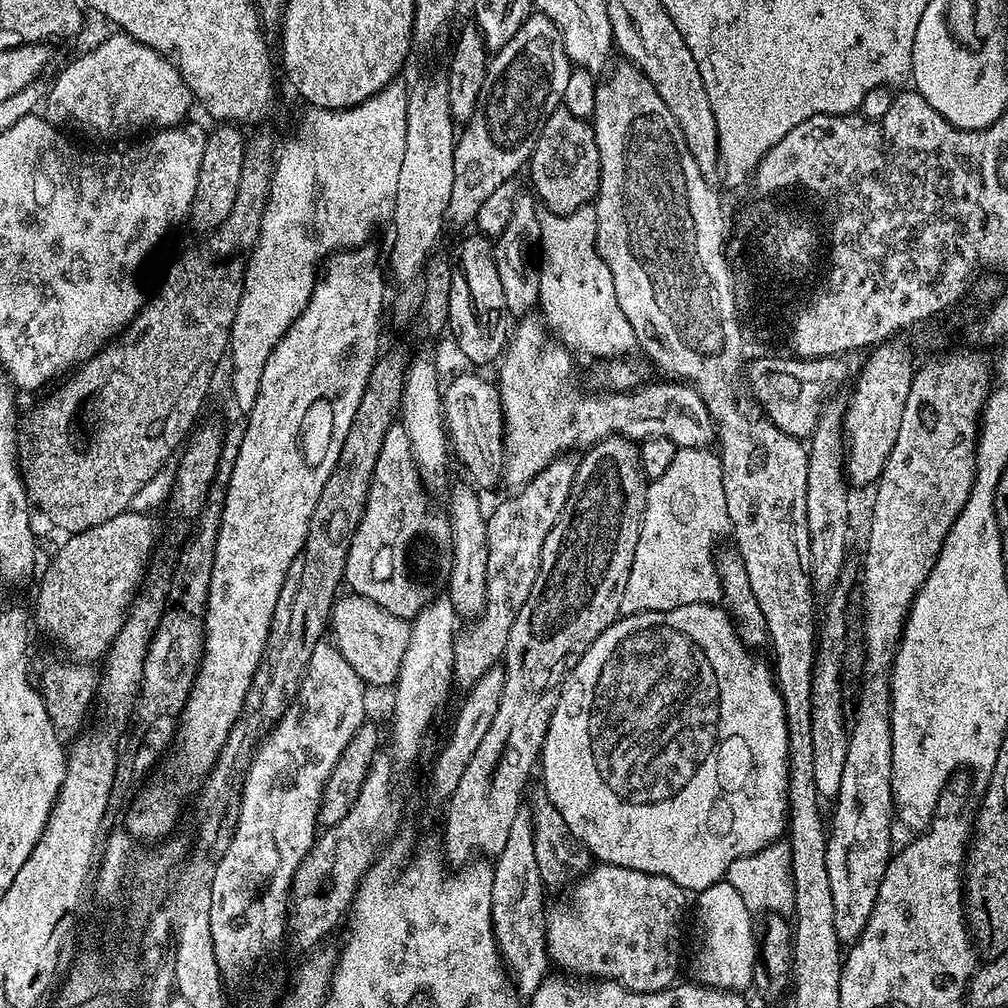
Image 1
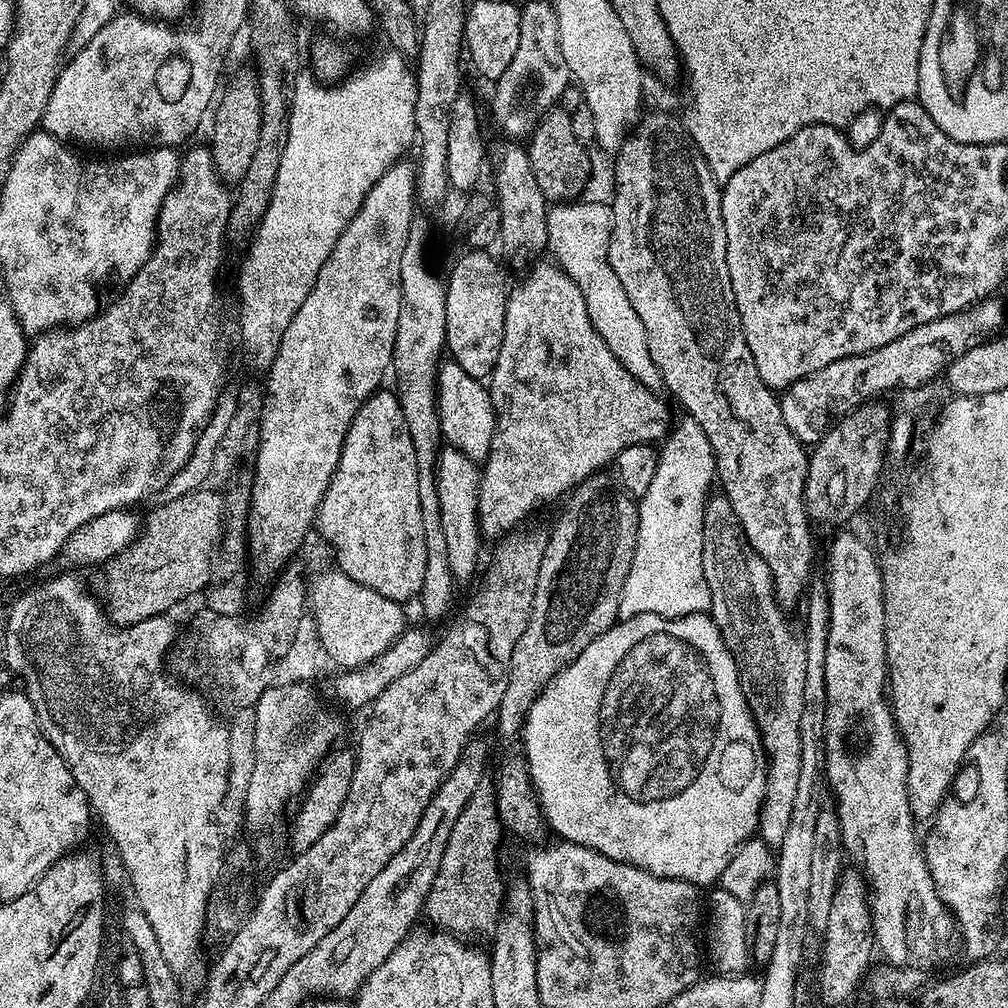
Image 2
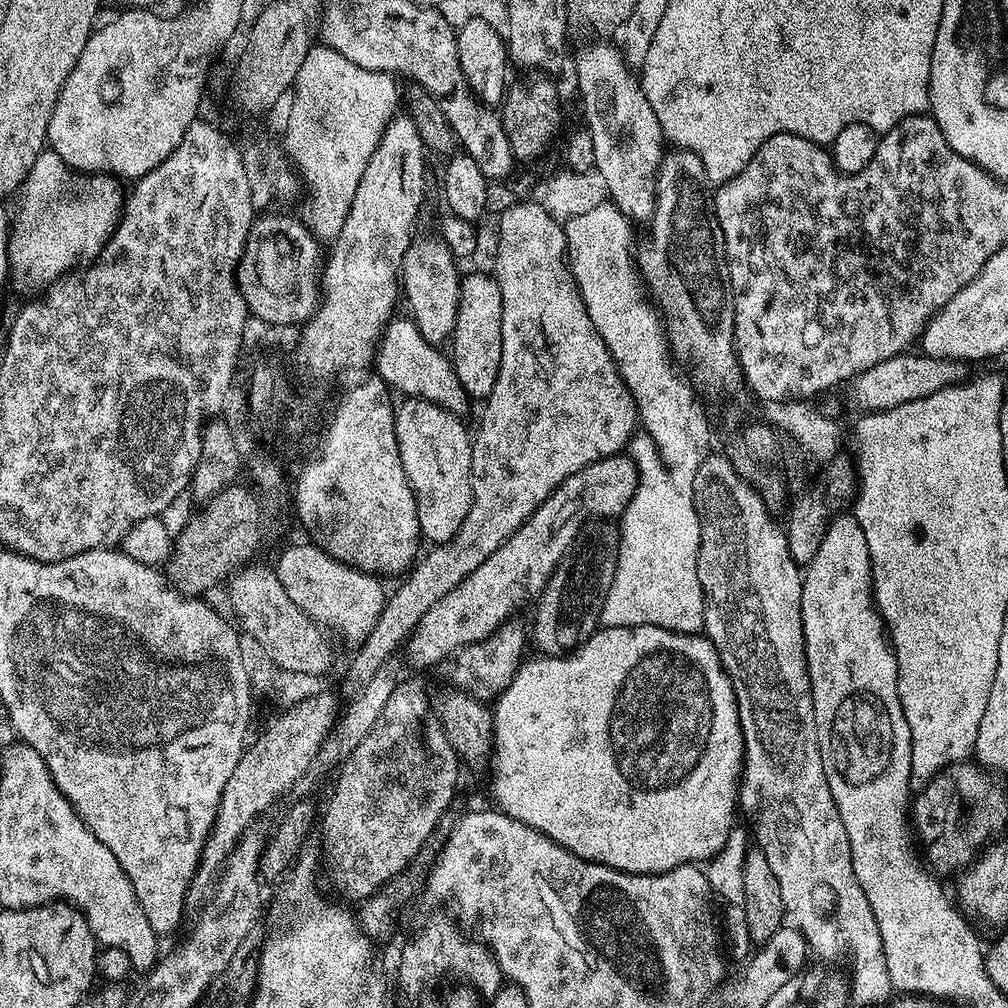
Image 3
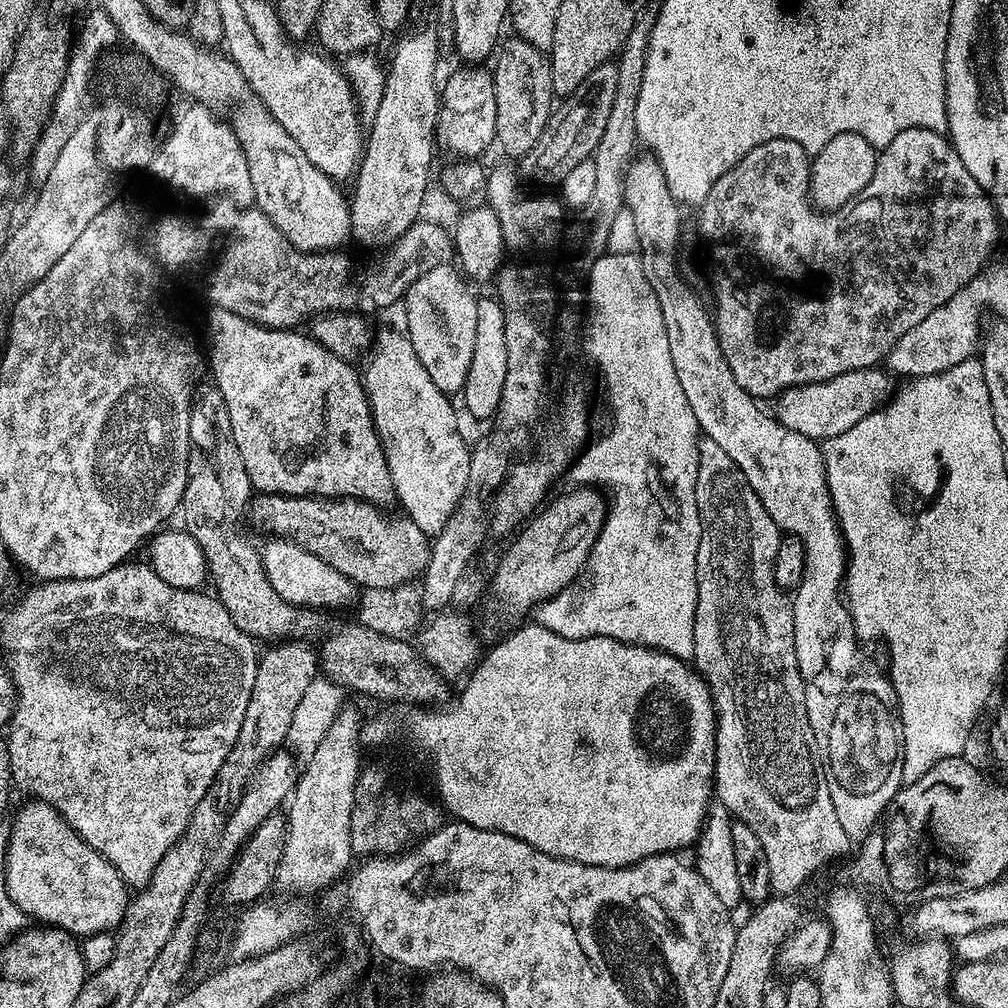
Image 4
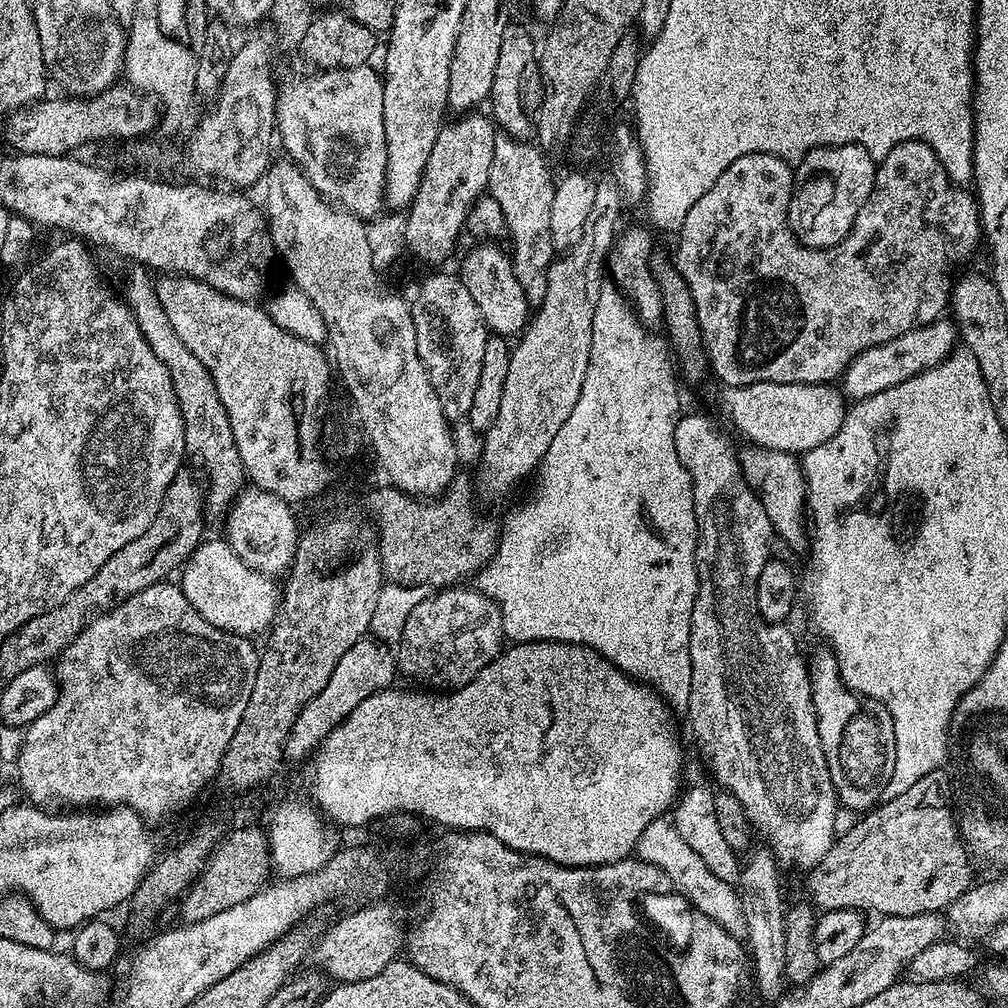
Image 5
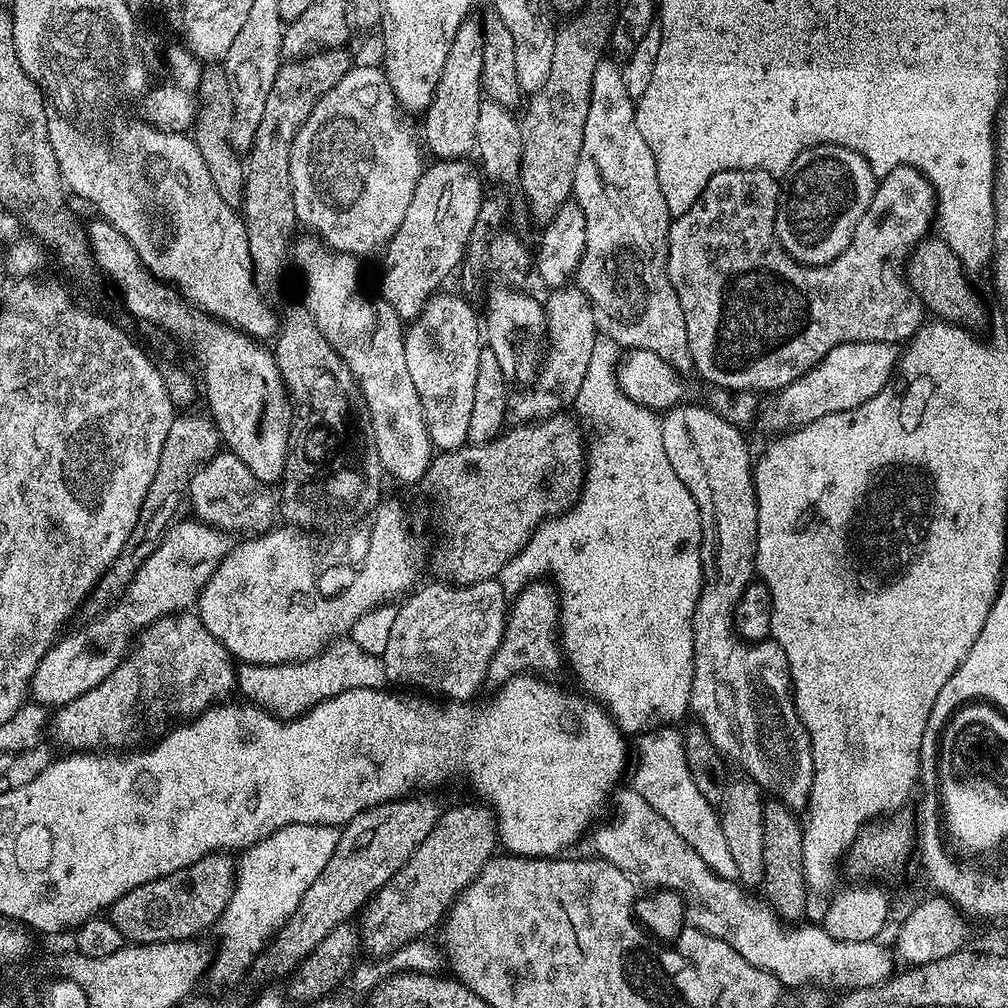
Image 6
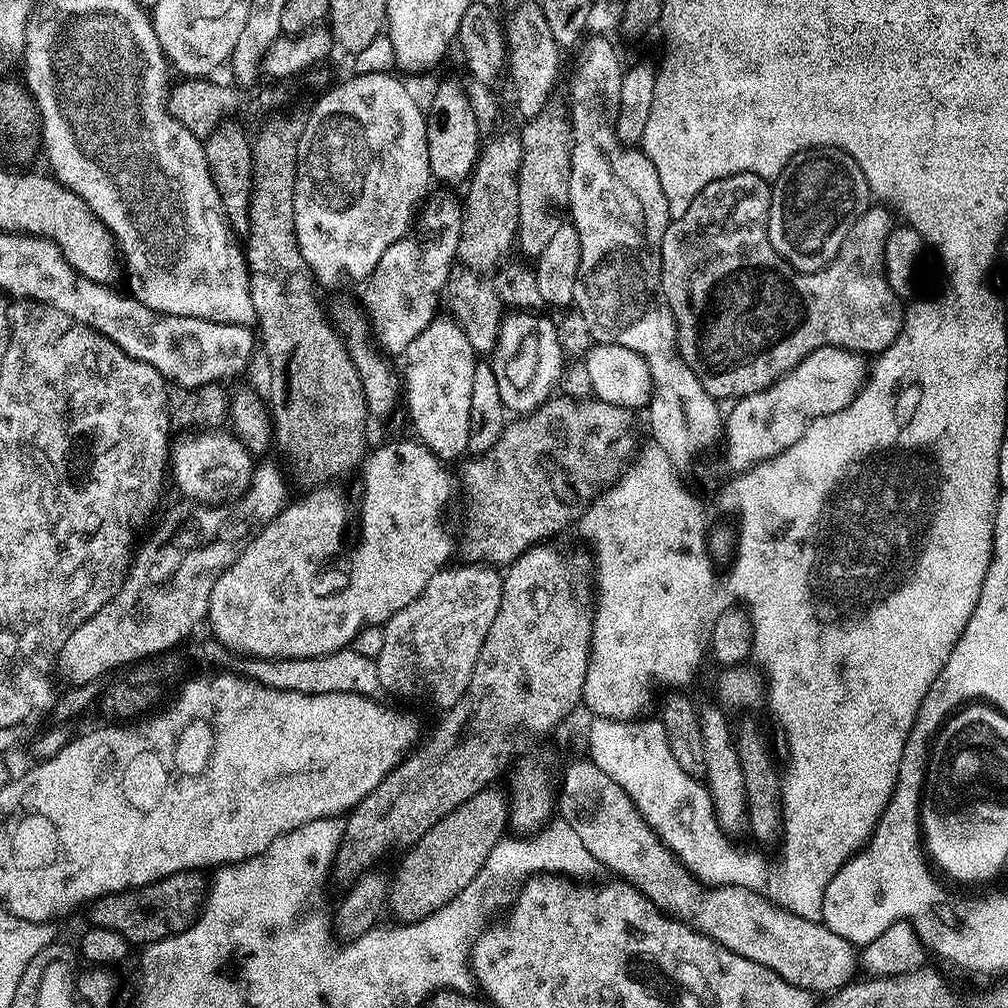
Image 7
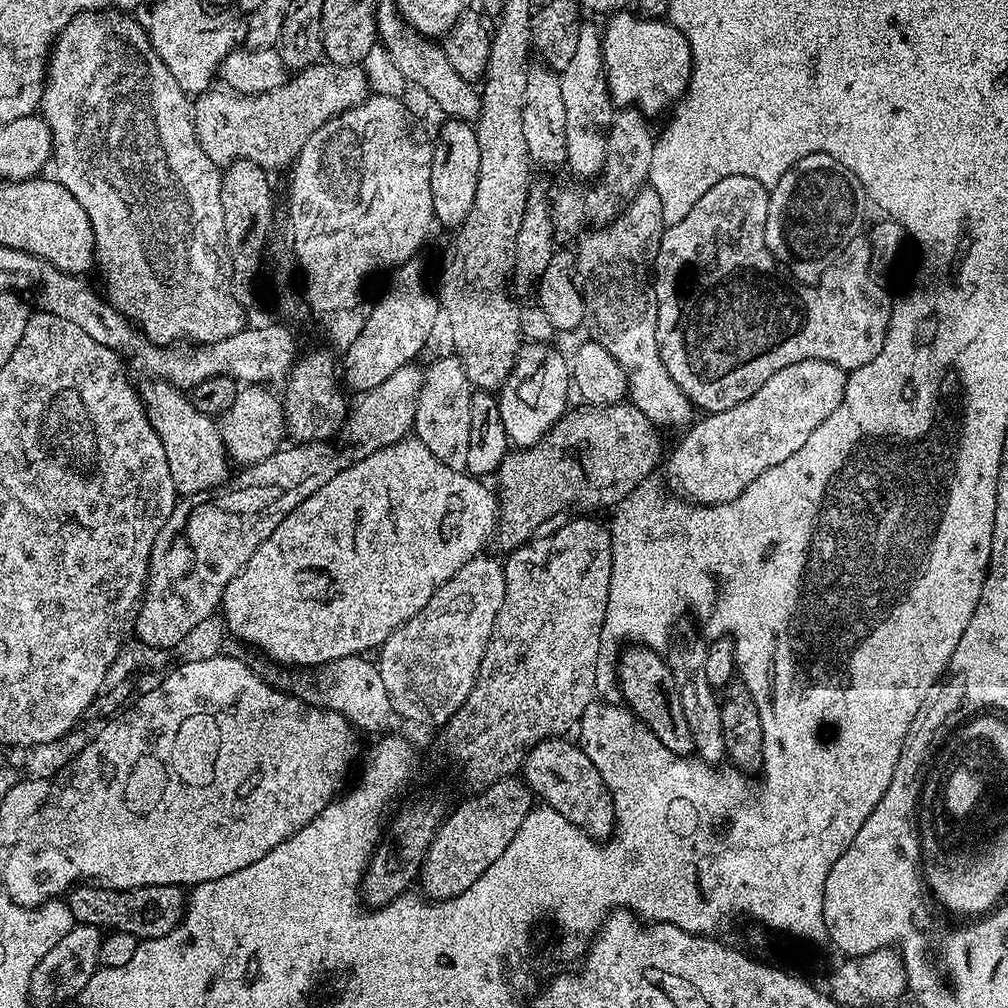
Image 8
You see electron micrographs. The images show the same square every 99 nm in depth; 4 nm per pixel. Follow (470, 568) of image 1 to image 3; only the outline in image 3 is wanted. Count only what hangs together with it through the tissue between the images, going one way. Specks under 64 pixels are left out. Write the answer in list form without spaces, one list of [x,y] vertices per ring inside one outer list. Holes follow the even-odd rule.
[[[404,398],[395,405],[396,421],[394,430],[400,443],[402,470],[406,470],[406,478],[412,487],[418,510],[418,526],[421,537],[433,545],[439,546],[450,542],[454,534],[462,526],[466,514],[472,505],[472,442],[470,428],[462,424],[455,413],[447,412],[428,400],[419,398]]]

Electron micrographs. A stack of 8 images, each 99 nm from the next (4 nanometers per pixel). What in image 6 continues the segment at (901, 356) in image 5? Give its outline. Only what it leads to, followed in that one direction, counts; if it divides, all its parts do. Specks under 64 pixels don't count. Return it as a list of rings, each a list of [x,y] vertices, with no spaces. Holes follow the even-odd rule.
[[[850,342],[849,344],[834,346],[806,375],[790,382],[785,388],[779,389],[778,395],[775,397],[775,399],[777,398],[776,409],[768,408],[765,412],[763,409],[762,418],[764,416],[767,426],[770,428],[776,427],[784,428],[780,430],[788,430],[793,426],[803,426],[814,422],[826,414],[854,410],[858,406],[862,406],[862,402],[874,398],[874,394],[878,394],[878,390],[882,390],[888,384],[895,373],[897,363],[898,348],[894,344]]]

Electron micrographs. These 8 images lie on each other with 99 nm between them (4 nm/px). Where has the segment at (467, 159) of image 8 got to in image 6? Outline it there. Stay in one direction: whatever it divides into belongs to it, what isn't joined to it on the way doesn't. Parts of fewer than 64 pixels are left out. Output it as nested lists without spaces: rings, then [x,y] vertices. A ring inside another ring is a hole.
[[[475,18],[463,20],[458,26],[458,34],[454,34],[452,39],[450,54],[446,54],[446,66],[442,66],[432,104],[422,116],[422,136],[426,141],[427,151],[429,148],[436,160],[458,160],[467,157],[468,151],[476,148],[478,110],[482,99],[483,57],[484,30],[481,21]]]

